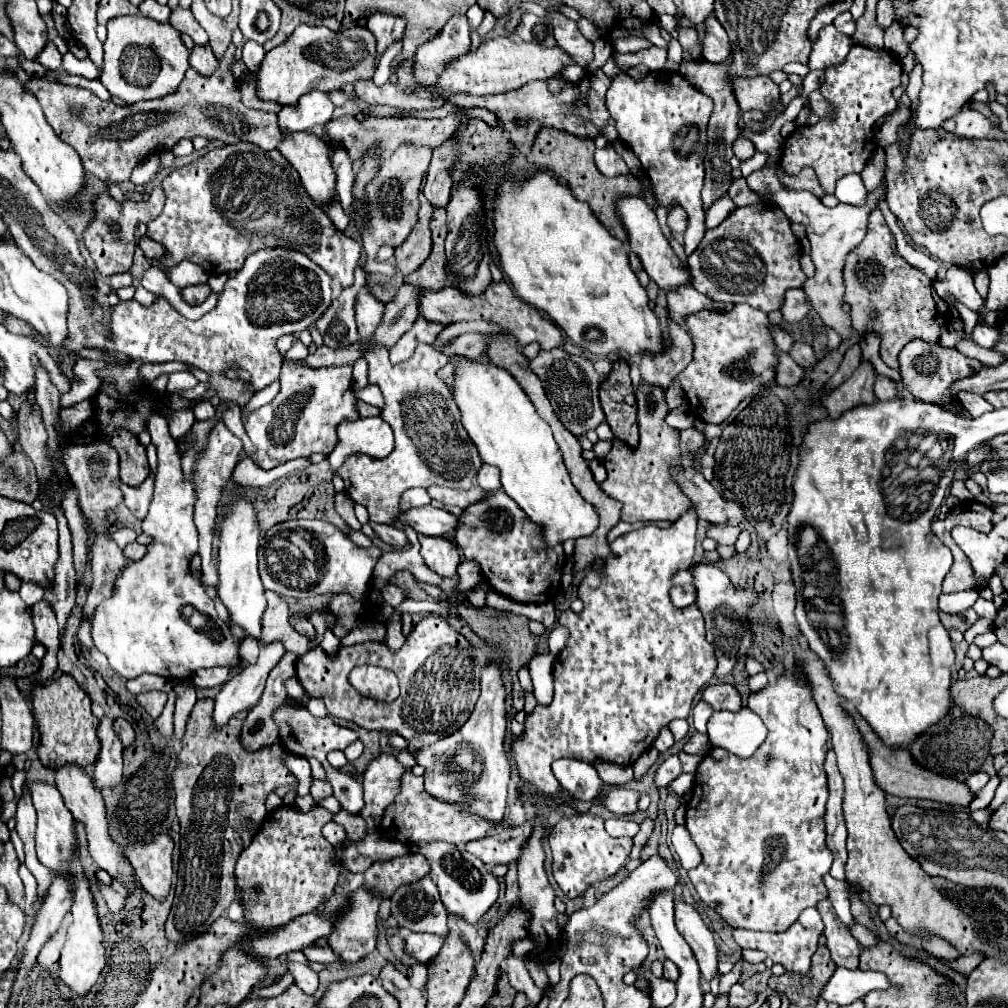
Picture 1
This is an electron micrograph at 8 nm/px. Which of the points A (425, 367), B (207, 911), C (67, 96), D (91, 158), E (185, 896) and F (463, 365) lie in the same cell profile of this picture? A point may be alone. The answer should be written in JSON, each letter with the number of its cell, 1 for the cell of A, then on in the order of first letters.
{"A":1,"B":2,"C":3,"D":3,"E":2,"F":4}

